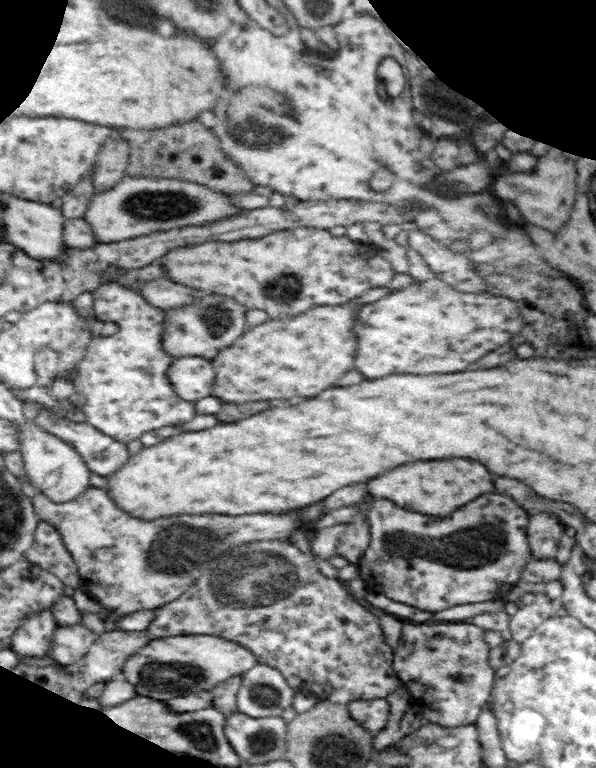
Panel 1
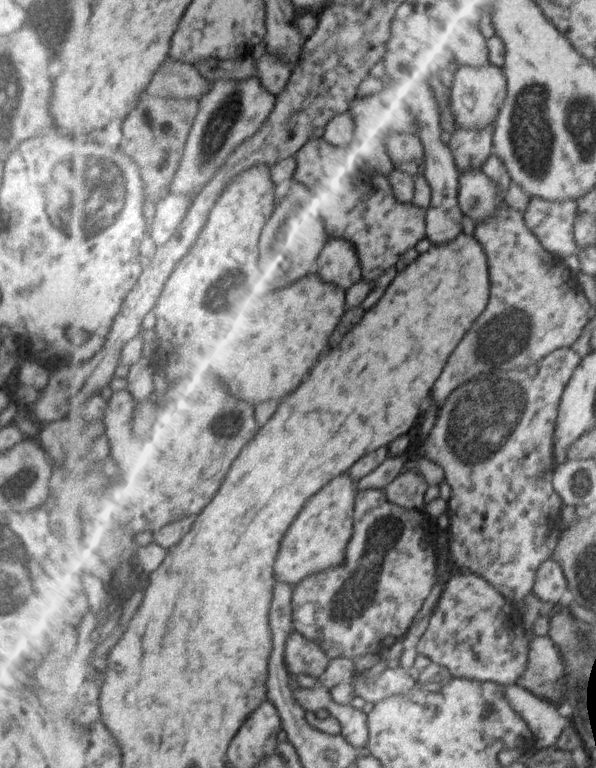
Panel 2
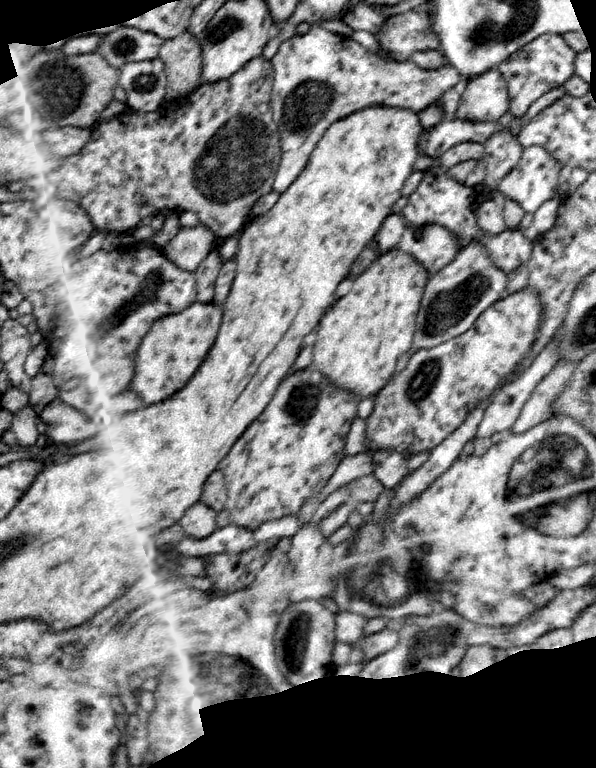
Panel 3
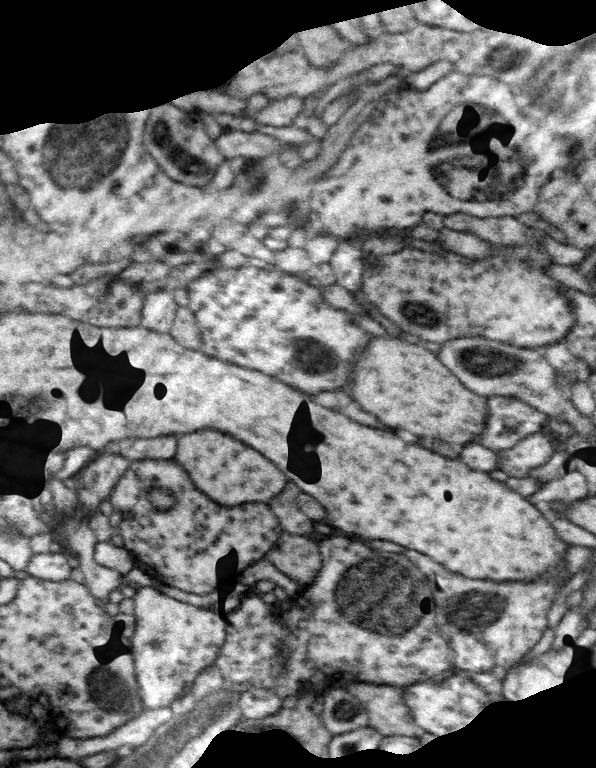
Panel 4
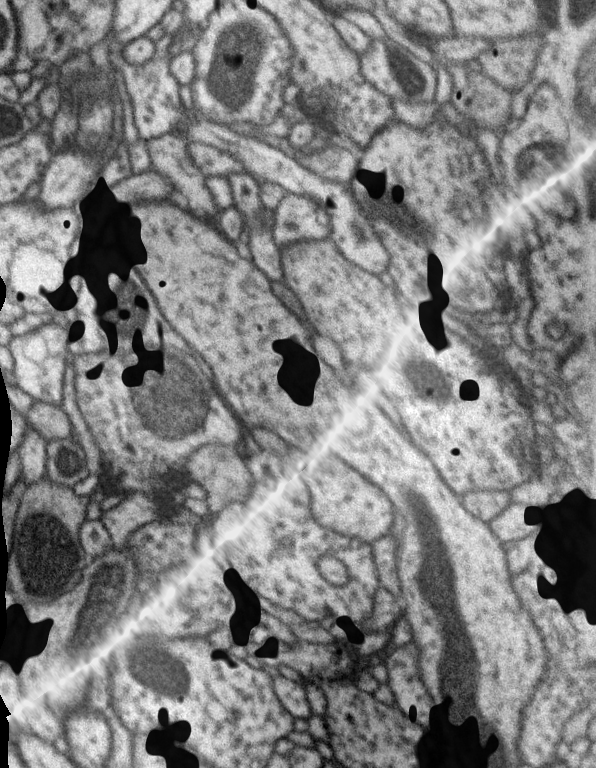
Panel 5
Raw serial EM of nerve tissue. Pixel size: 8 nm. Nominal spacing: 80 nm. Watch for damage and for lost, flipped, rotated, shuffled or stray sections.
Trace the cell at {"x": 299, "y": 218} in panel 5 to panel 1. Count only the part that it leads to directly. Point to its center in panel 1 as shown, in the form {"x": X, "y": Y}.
{"x": 191, "y": 379}

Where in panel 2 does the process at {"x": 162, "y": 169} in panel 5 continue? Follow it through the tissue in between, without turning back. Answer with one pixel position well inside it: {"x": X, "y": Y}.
{"x": 472, "y": 149}

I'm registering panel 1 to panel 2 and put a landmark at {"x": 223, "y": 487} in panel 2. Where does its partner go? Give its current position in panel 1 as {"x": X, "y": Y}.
{"x": 434, "y": 379}

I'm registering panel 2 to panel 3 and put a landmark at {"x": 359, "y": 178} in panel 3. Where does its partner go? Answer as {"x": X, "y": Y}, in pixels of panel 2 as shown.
{"x": 427, "y": 302}

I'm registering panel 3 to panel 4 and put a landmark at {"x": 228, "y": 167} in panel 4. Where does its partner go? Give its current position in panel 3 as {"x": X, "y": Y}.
{"x": 337, "y": 606}

